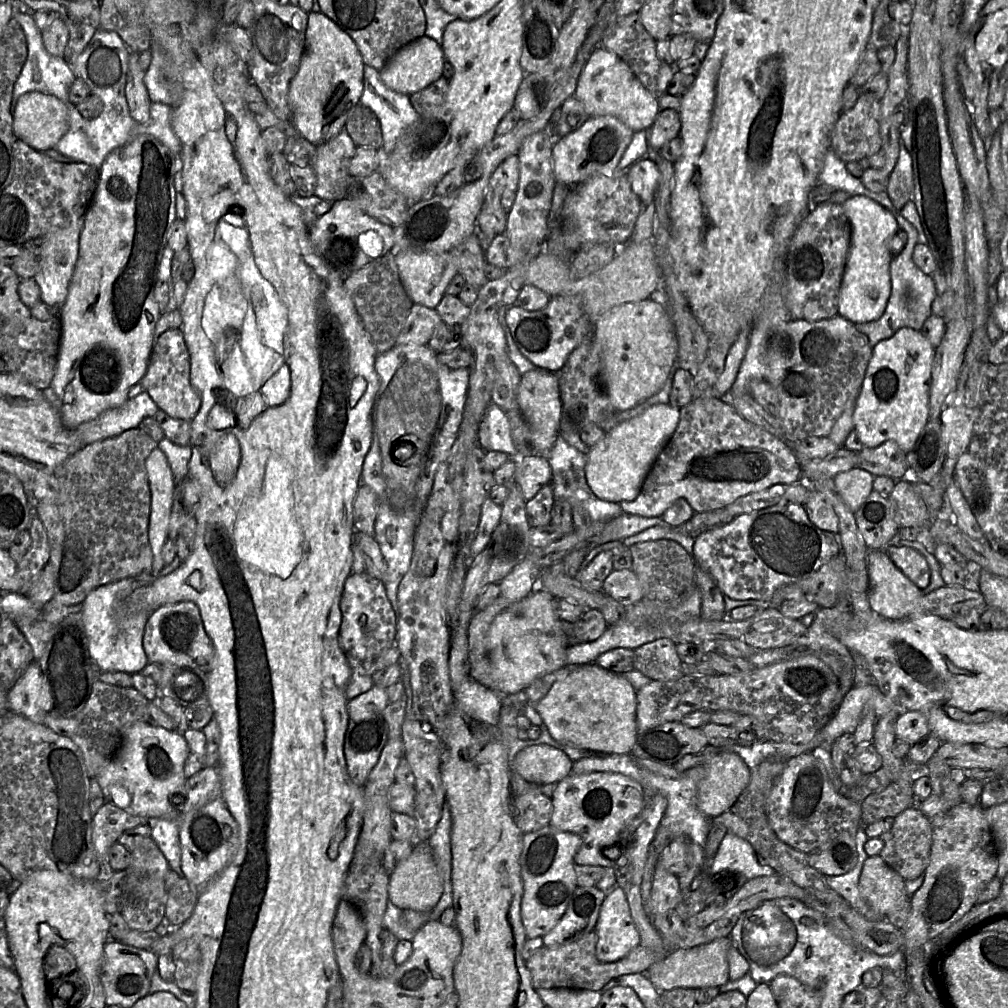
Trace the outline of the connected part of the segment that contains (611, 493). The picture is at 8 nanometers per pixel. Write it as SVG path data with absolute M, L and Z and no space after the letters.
M655 404L640 415L623 421L589 447L585 474L588 485L602 500L620 503L634 500L658 455L674 434L680 408L671 404Z

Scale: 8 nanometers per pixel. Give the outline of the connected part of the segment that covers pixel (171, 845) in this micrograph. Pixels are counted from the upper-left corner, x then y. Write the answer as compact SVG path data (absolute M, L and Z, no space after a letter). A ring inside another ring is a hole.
M154 818L149 820L151 837L166 858L171 870L180 877L185 878L181 870L179 845L179 819Z

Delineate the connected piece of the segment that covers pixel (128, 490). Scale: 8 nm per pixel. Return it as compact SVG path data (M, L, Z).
M136 427L126 430L117 436L83 446L54 471L55 476L59 479L61 484L61 498L59 498L57 502L39 501L36 507L37 515L42 520L48 534L50 557L28 596L30 601L37 608L42 610L42 618L48 623L59 624L67 615L80 612L83 601L94 588L116 582L124 578L135 577L150 571L152 564L152 552L149 542L148 526L151 500L146 470L146 459L157 446L158 442L154 441L140 427Z

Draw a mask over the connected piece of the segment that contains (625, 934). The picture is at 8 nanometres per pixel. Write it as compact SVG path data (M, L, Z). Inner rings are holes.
M616 885L607 894L594 928L597 934L596 957L603 963L615 962L640 945L640 934L633 921L624 890Z

